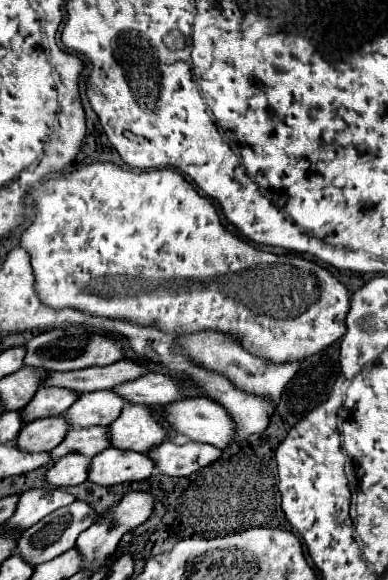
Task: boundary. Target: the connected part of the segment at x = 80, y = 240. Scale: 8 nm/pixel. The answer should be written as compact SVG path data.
M92 163L86 167L78 167L74 173L66 175L66 177L46 181L36 193L36 207L38 207L38 213L36 213L32 225L20 237L20 247L24 247L32 257L36 291L38 291L40 299L54 309L74 307L74 309L86 311L90 315L120 317L120 319L130 319L136 323L150 321L174 335L190 335L190 333L198 333L202 329L218 329L224 333L236 333L242 339L242 345L246 349L250 349L254 355L262 355L270 361L280 361L280 363L306 359L306 357L322 351L330 343L338 341L346 333L344 321L346 321L348 307L350 307L350 295L348 295L348 289L328 269L324 269L304 257L274 255L274 253L250 247L250 243L242 241L240 237L236 237L234 233L224 229L214 205L208 199L200 197L194 191L194 187L174 169L126 171L126 169L112 165L112 163Z

